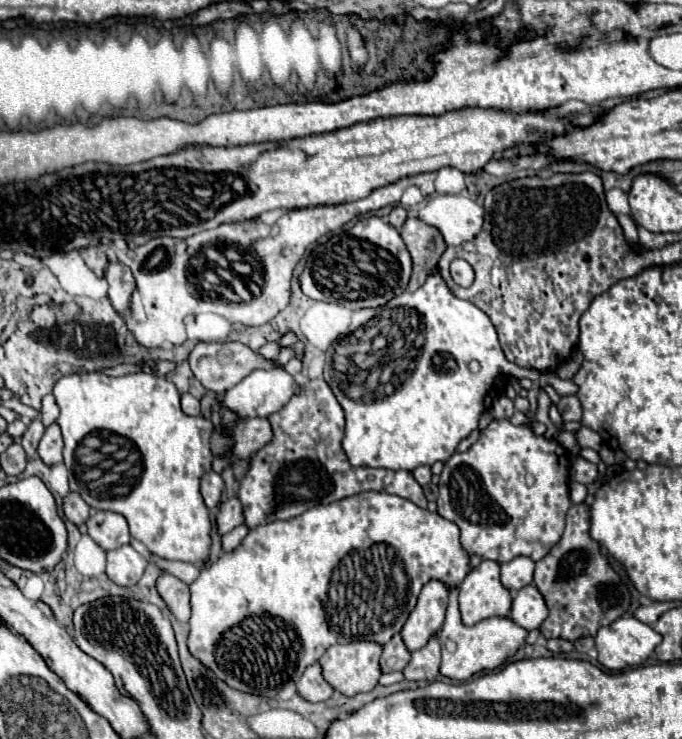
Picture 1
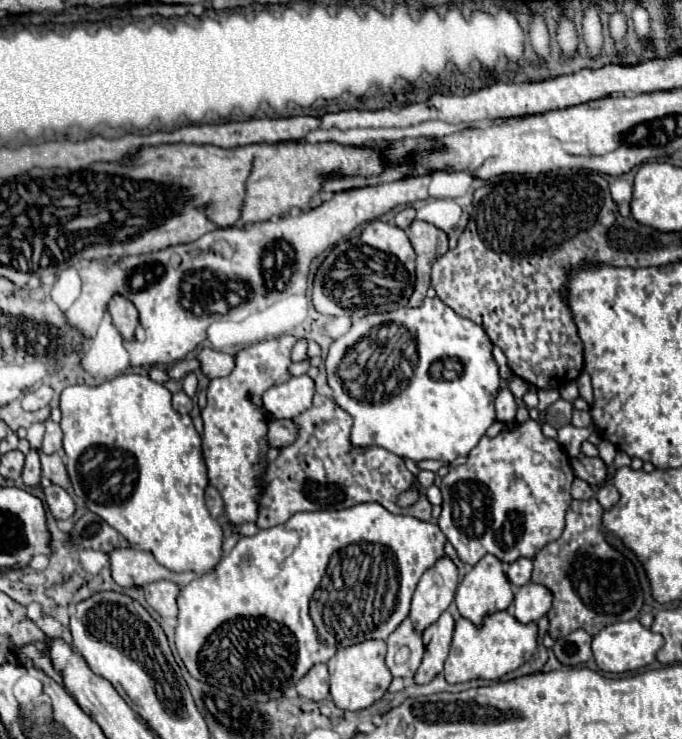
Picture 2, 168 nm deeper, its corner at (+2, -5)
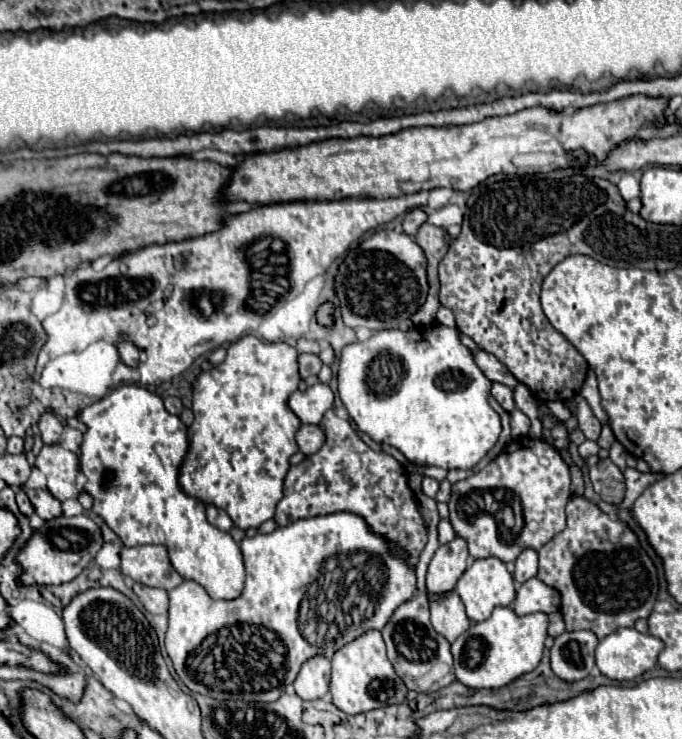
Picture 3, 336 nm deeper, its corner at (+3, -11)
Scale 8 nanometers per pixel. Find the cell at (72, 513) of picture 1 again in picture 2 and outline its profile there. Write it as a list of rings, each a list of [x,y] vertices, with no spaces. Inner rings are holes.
[[[51,483],[51,485],[43,487],[43,493],[45,493],[45,503],[55,519],[71,519],[73,517],[75,503],[63,487]]]

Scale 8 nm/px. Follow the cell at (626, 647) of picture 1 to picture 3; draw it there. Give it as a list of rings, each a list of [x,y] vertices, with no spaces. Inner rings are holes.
[[[634,627],[630,629],[616,629],[610,635],[606,635],[598,647],[596,647],[596,665],[598,669],[614,681],[632,681],[636,677],[640,677],[642,673],[650,671],[656,665],[658,653],[662,651],[664,643],[652,635],[644,635],[640,631],[636,631]]]

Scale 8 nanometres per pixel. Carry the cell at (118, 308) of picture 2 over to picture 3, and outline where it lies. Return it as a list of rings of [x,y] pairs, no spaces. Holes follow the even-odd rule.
[[[118,339],[118,353],[120,359],[126,365],[136,365],[138,363],[138,347],[134,347],[134,343],[130,343],[130,339]]]

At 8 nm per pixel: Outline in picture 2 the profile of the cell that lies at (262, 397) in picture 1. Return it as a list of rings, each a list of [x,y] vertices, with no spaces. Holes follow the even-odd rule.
[[[309,375],[291,377],[283,385],[271,387],[263,395],[265,411],[275,419],[293,419],[311,407],[315,395],[315,381]]]

